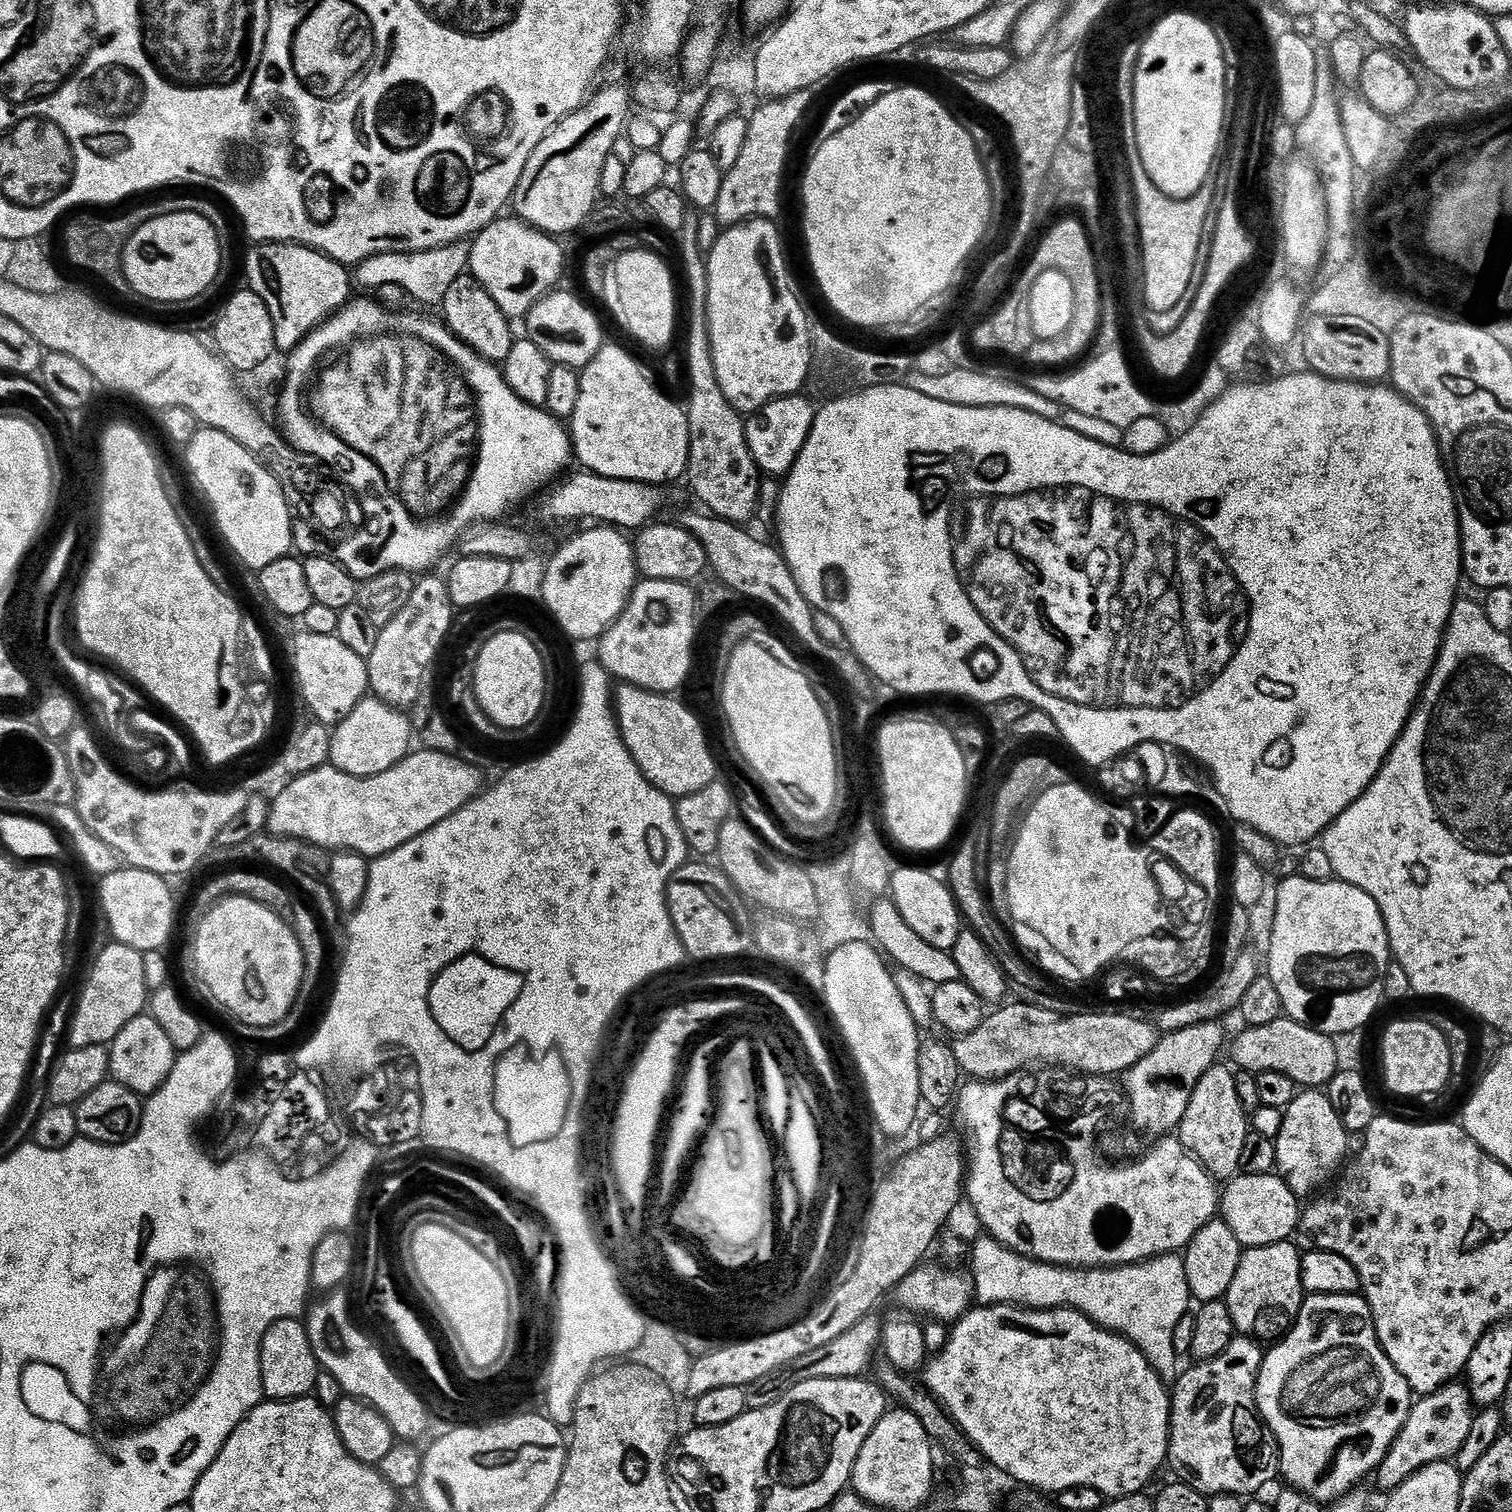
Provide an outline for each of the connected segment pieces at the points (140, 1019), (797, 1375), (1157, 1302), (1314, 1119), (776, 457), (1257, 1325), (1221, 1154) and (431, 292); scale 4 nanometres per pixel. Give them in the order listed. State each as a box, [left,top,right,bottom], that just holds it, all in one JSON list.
[[108,1014,178,1098],[744,1318,881,1408],[970,1235,1193,1370],[1273,1089,1349,1198],[745,394,817,478],[1226,1242,1306,1342],[1178,1066,1250,1182],[354,246,470,305]]

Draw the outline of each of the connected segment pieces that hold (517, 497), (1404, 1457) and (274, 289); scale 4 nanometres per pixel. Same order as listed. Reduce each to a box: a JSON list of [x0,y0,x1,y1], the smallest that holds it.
[[406,314,574,528],[1374,1382,1474,1494],[244,243,350,354]]

